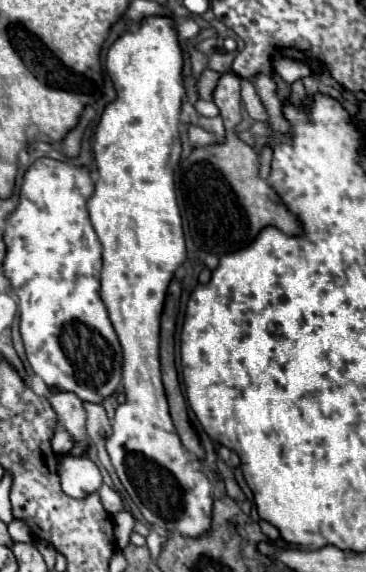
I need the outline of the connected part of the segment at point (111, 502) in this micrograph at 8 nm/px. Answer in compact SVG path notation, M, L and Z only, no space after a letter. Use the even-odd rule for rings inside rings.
M101 485L101 489L99 489L99 495L101 495L101 503L103 503L103 507L111 513L111 515L115 515L117 511L121 511L123 509L123 503L121 503L121 497L109 487L109 485Z

